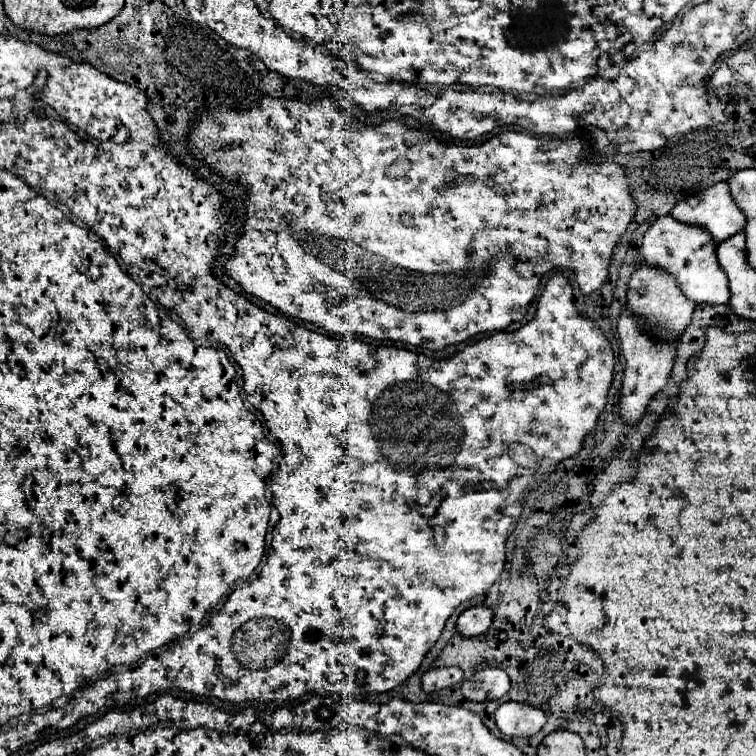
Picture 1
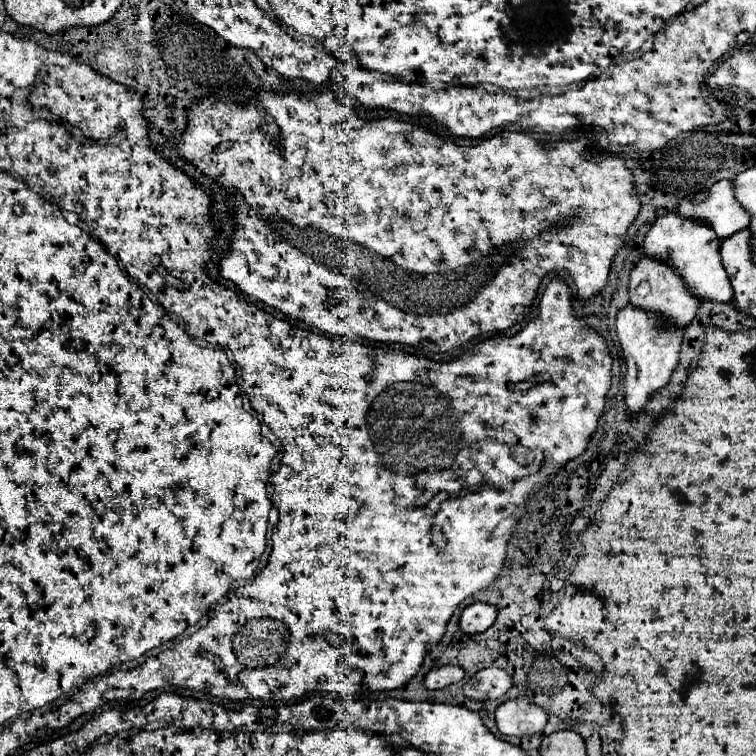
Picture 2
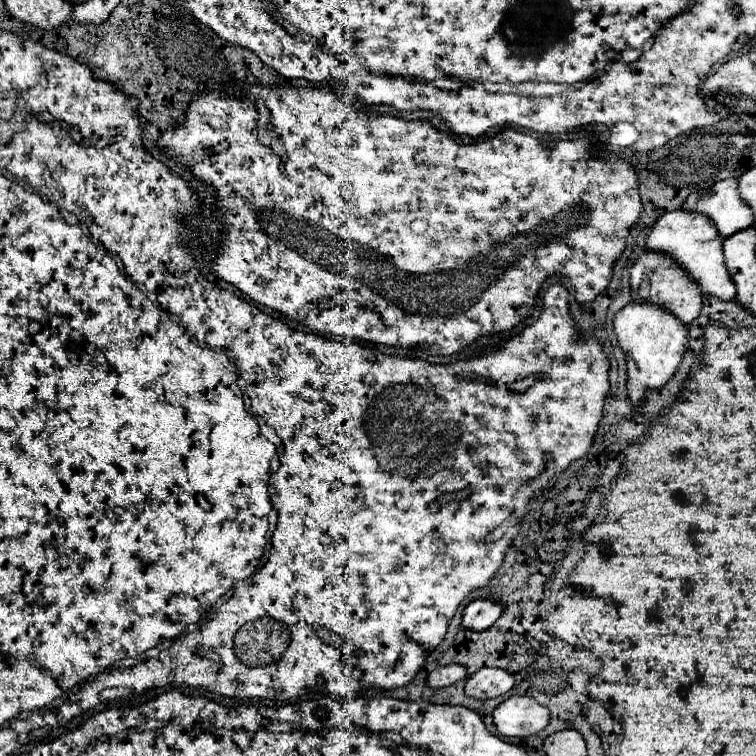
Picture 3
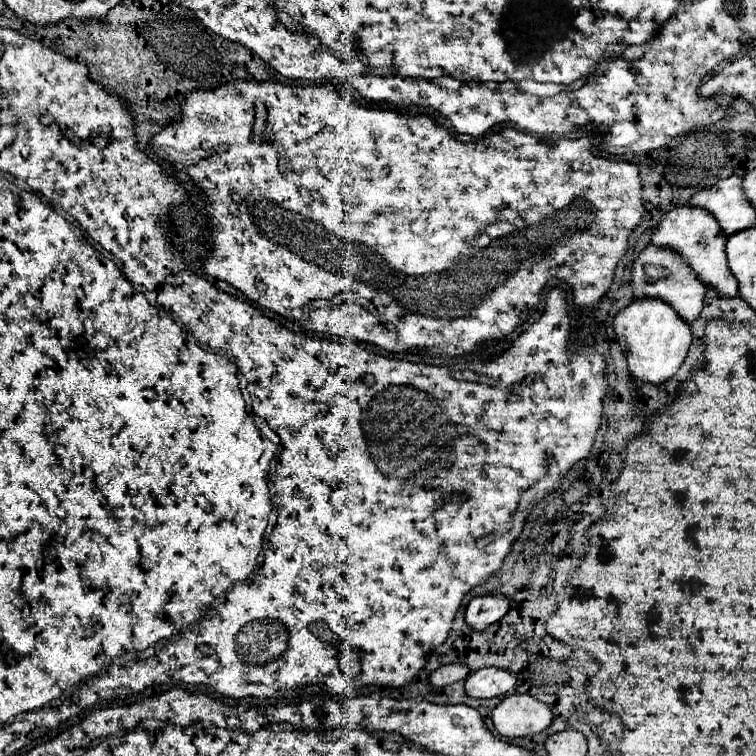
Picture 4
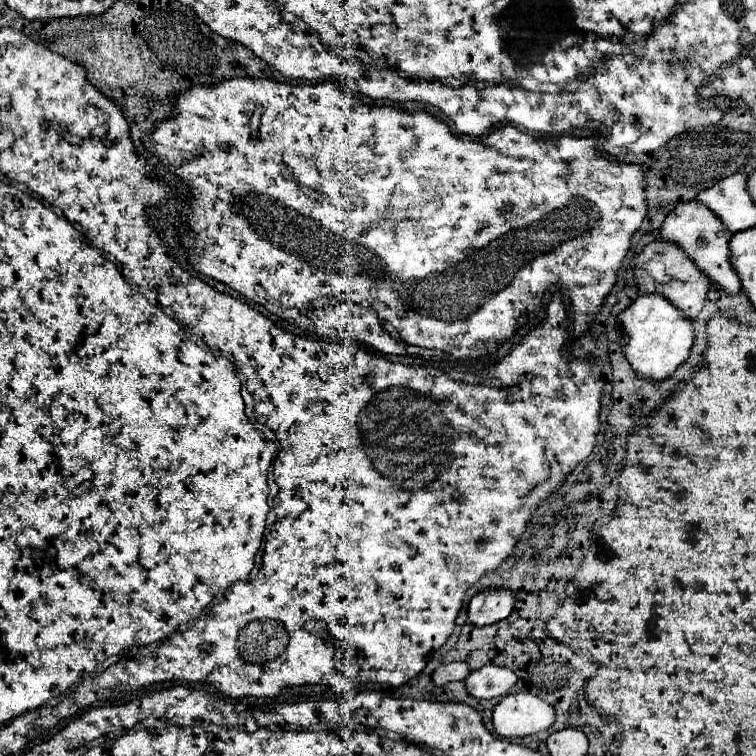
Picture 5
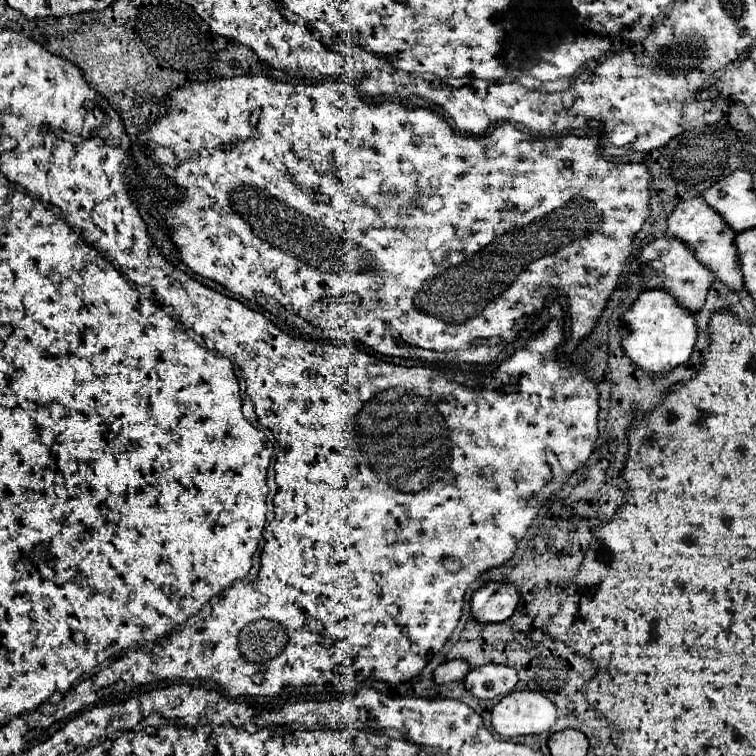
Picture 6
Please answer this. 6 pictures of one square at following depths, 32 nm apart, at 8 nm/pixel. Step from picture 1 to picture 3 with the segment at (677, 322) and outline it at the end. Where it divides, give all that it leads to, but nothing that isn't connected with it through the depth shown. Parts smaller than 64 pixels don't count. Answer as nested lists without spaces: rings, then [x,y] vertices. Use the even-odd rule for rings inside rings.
[[[644,252],[630,270],[630,288],[632,302],[648,300],[648,304],[664,304],[664,308],[668,308],[668,312],[682,320],[682,324],[690,324],[702,308],[702,292],[698,290],[698,286],[692,284],[682,268],[664,254]]]

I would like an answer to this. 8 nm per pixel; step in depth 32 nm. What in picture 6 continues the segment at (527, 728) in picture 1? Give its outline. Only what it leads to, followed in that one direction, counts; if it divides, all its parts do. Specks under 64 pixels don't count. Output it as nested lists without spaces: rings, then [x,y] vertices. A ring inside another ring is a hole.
[[[512,692],[492,710],[492,726],[504,738],[540,734],[556,722],[556,706],[540,692]]]

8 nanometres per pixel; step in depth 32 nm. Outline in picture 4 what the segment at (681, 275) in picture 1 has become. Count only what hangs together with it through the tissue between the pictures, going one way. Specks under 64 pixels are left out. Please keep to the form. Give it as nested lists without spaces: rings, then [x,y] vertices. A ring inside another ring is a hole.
[[[680,206],[676,210],[664,214],[660,224],[652,232],[650,244],[662,246],[662,248],[672,248],[672,250],[676,250],[678,256],[684,256],[684,262],[690,268],[694,268],[696,276],[700,276],[700,280],[704,280],[708,290],[720,292],[720,296],[736,296],[738,294],[738,282],[732,276],[728,262],[726,262],[726,252],[724,252],[726,236],[722,234],[720,226],[708,212],[704,212],[700,208]]]

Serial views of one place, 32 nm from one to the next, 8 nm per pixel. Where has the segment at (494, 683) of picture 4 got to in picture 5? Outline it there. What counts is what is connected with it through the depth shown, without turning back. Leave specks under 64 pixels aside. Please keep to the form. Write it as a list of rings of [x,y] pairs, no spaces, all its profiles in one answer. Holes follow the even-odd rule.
[[[484,666],[468,674],[466,690],[474,698],[496,698],[506,696],[514,688],[516,680],[516,674],[508,668]]]

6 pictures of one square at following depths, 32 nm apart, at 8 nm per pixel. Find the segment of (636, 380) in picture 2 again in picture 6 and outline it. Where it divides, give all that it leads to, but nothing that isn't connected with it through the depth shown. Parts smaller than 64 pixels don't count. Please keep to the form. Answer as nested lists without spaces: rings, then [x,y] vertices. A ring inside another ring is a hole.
[[[648,290],[638,296],[632,308],[622,316],[624,322],[624,340],[622,348],[632,364],[654,376],[664,376],[676,366],[684,364],[696,344],[696,316],[676,304],[672,296],[664,290]]]

